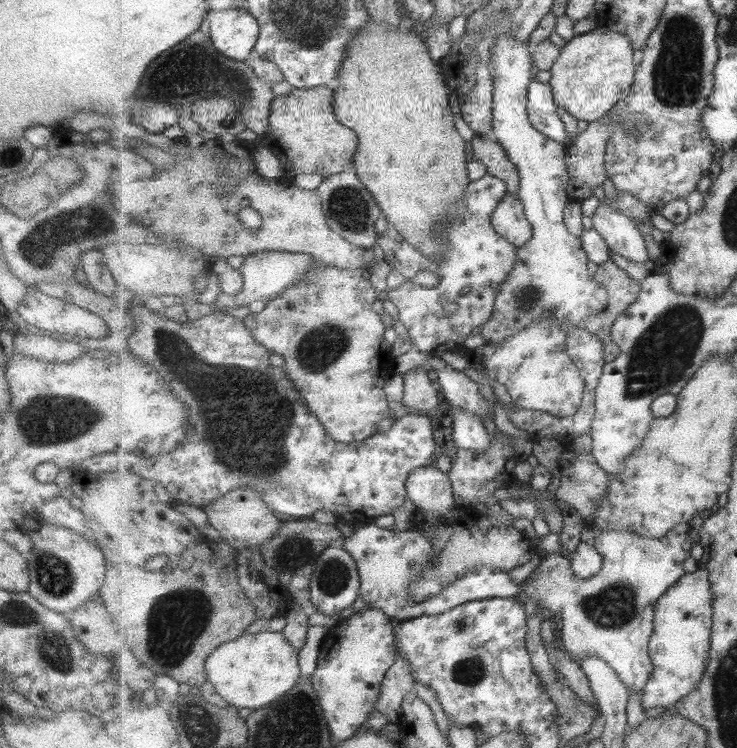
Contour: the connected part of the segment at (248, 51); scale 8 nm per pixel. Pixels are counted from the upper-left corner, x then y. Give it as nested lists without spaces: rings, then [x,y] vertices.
[[[231,7],[219,11],[210,10],[207,18],[215,49],[228,58],[248,62],[254,54],[261,32],[257,17],[247,8]]]

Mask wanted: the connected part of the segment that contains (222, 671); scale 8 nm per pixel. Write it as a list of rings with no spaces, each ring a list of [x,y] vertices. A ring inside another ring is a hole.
[[[270,630],[243,634],[221,644],[206,662],[208,681],[229,706],[236,708],[263,708],[297,686],[302,678],[300,651],[282,632]]]

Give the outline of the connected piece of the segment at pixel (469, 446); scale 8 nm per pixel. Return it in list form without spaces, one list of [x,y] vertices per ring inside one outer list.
[[[455,408],[456,418],[453,422],[453,440],[459,449],[483,451],[491,447],[493,438],[485,429],[484,420],[471,411]]]

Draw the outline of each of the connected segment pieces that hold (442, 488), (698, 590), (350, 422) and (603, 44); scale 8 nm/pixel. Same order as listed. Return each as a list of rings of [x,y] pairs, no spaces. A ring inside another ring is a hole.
[[[433,464],[425,465],[413,471],[409,475],[409,479],[407,479],[407,489],[408,498],[413,502],[416,510],[429,511],[429,513],[433,513],[433,516],[446,518],[450,516],[451,511],[457,504],[453,499],[455,490],[451,478],[447,473],[433,466]]]
[[[701,567],[697,572],[685,572],[657,601],[653,612],[656,616],[655,632],[649,645],[655,670],[653,677],[645,685],[645,710],[655,706],[674,710],[679,699],[690,695],[705,678],[705,671],[712,656],[714,599],[710,572]]]
[[[324,264],[323,266],[316,266],[314,270],[308,270],[308,274],[306,274],[304,280],[301,280],[295,286],[291,286],[291,288],[287,288],[287,290],[283,290],[276,299],[266,304],[265,309],[261,313],[251,313],[246,318],[249,330],[251,330],[256,339],[273,353],[282,356],[285,360],[283,368],[287,371],[289,377],[292,378],[293,383],[301,392],[301,395],[305,397],[308,407],[313,409],[313,413],[317,413],[317,417],[319,417],[323,425],[325,425],[325,430],[329,432],[329,436],[332,436],[333,440],[340,443],[354,443],[367,440],[370,436],[373,436],[373,434],[380,432],[379,424],[381,424],[385,418],[389,418],[389,416],[393,415],[393,411],[389,409],[389,400],[384,389],[387,382],[396,374],[396,357],[392,351],[392,344],[387,342],[385,338],[387,328],[385,328],[381,316],[373,310],[373,304],[382,297],[382,294],[374,288],[370,278],[370,269],[341,269]]]
[[[600,25],[592,31],[573,37],[564,43],[561,56],[549,70],[551,73],[549,83],[553,85],[553,97],[557,101],[558,108],[565,109],[577,120],[585,120],[589,124],[601,119],[609,114],[621,99],[631,94],[639,63],[630,37],[621,31]]]

